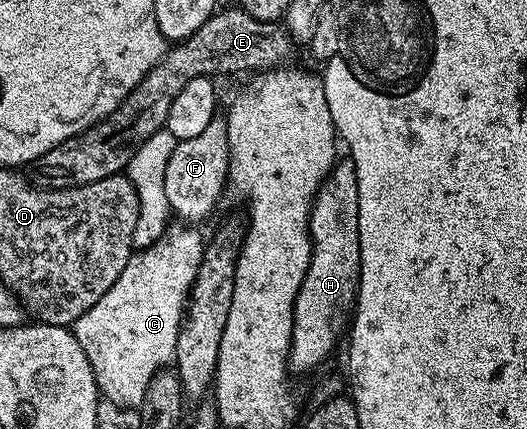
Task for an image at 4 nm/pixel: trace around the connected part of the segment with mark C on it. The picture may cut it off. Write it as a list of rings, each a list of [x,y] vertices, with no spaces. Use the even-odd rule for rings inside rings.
[[[172,224],[167,232],[154,244],[137,249],[122,268],[122,276],[110,284],[110,288],[78,320],[70,329],[78,344],[82,344],[82,352],[90,360],[90,368],[96,377],[96,388],[100,391],[105,403],[113,402],[124,410],[135,411],[142,404],[142,396],[146,394],[146,384],[157,372],[165,369],[176,357],[176,341],[182,315],[192,290],[192,281],[200,267],[204,255],[205,239],[200,239],[197,227],[192,224]]]

